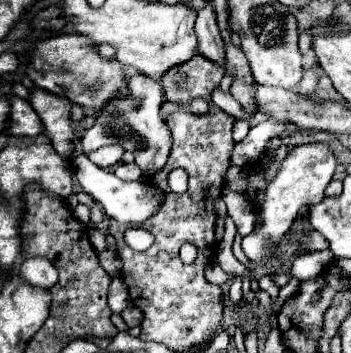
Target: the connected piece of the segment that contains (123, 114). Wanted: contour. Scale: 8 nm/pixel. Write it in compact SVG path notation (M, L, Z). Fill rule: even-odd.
M135 75L135 77L129 77L127 81L129 81L131 95L125 99L115 99L115 101L107 103L105 109L101 109L97 113L95 125L91 129L87 129L85 135L81 137L81 145L83 145L83 151L89 153L103 145L119 143L127 151L135 153L135 163L139 165L143 175L153 177L155 173L159 173L165 167L167 157L169 157L169 147L173 145L169 127L159 117L159 109L163 103L163 91L161 91L161 85L147 75ZM137 99L141 99L139 109L135 107ZM129 135L133 135L133 137L129 137Z

